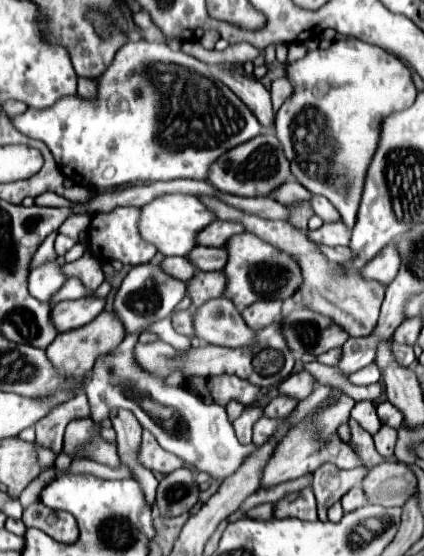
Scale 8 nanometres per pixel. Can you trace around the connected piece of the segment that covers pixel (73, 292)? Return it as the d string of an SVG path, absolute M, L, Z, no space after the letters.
M69 279L57 293L55 293L55 299L51 299L49 303L57 303L57 301L65 301L65 299L81 299L81 297L87 297L91 295L89 291L85 291L85 287L81 285L79 279Z

